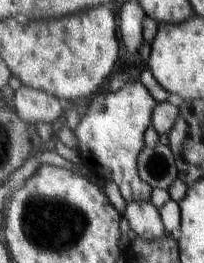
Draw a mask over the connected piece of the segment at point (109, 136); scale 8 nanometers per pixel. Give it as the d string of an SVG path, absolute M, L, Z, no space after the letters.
M128 81L114 92L100 92L93 96L80 124L74 131L78 138L77 152L82 165L101 181L112 180L125 202L148 202L150 188L138 174L138 156L144 148L144 131L151 124L152 111L157 102L140 82Z

